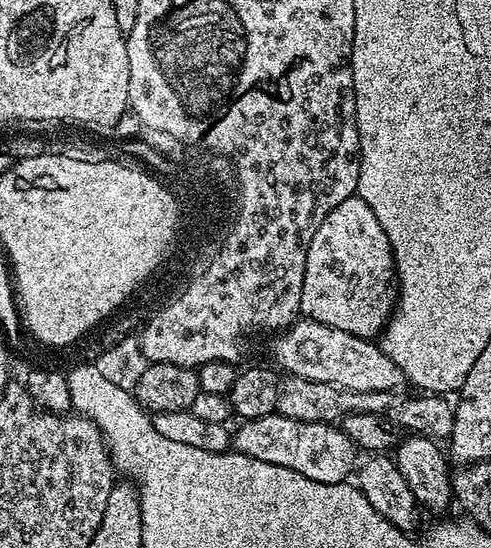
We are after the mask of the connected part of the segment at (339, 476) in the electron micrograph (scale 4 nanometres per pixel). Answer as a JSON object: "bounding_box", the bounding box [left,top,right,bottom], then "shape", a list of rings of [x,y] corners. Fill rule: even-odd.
{"bounding_box":[232,414,357,484],"shape":[[[271,414],[255,420],[242,420],[239,425],[232,432],[233,451],[260,462],[272,462],[272,466],[296,470],[296,474],[304,474],[304,478],[312,478],[312,482],[342,484],[357,467],[357,445],[334,424],[300,422],[296,418]]]}

